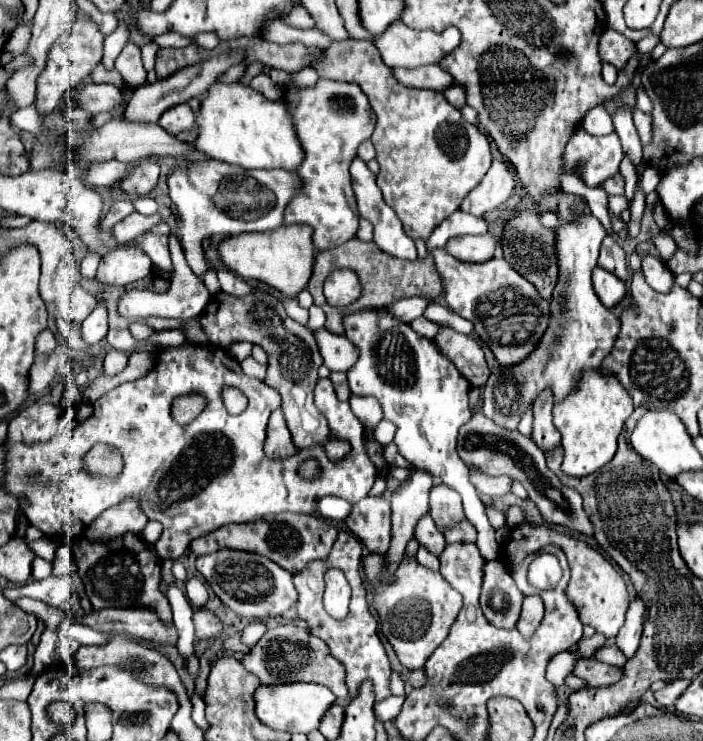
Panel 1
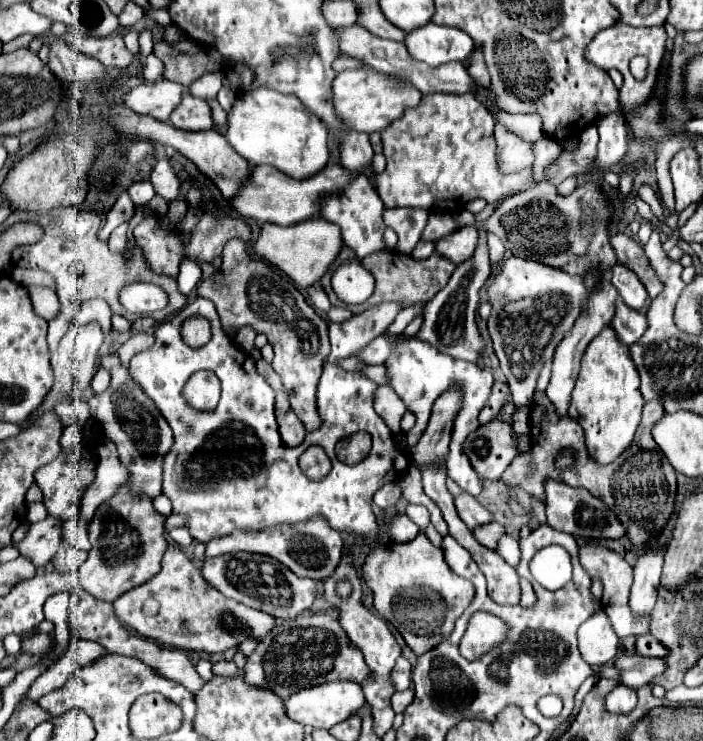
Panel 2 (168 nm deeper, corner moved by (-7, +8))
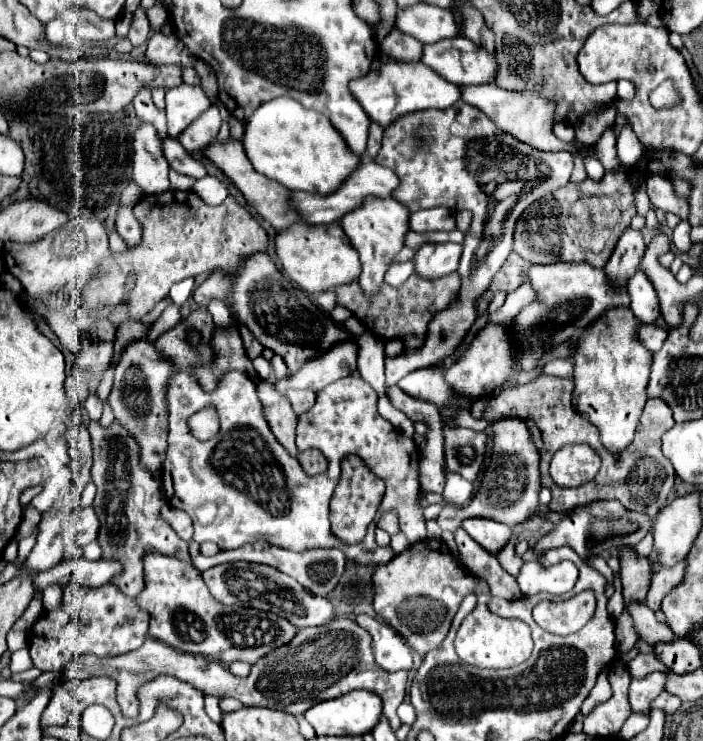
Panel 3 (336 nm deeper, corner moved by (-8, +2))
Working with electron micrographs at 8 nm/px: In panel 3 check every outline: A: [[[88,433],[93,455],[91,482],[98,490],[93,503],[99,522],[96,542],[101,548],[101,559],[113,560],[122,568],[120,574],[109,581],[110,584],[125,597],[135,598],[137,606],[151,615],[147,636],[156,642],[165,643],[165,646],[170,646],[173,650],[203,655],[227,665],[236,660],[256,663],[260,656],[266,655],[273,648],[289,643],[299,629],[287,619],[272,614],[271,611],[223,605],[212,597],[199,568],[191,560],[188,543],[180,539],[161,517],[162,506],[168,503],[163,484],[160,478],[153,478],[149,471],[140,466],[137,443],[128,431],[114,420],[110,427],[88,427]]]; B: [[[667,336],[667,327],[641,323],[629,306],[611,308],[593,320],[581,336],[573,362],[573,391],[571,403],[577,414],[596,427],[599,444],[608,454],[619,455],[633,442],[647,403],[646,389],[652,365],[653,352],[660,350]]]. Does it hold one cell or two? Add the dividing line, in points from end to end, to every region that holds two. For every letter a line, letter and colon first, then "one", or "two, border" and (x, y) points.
A: two, border (190, 560), (170, 553), (149, 552), (143, 564), (146, 583), (135, 598)
B: two, border (638, 321), (636, 323), (636, 337), (652, 352)

